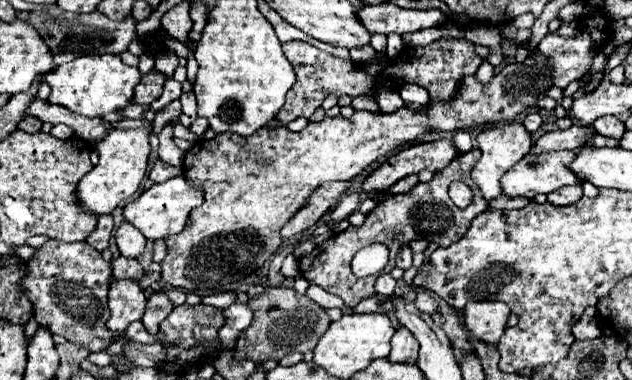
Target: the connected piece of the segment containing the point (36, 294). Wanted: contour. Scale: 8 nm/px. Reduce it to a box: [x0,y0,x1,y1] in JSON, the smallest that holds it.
[20,240,118,352]

